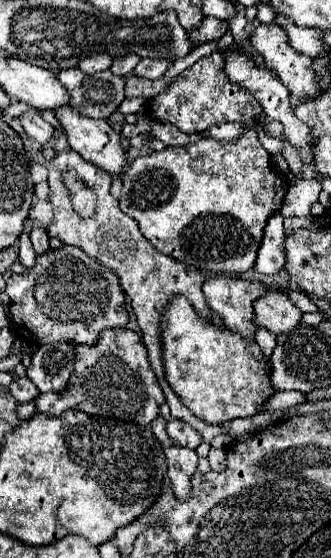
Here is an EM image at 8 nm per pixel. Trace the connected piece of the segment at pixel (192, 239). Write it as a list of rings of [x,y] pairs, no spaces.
[[[247,129],[239,139],[227,143],[205,137],[193,145],[165,147],[159,153],[137,157],[121,181],[123,191],[119,207],[125,215],[139,223],[141,233],[149,239],[149,243],[159,253],[199,271],[207,271],[209,275],[239,275],[253,267],[259,241],[263,239],[267,213],[281,209],[287,193],[281,173],[273,167],[271,155],[261,147],[253,129]]]

